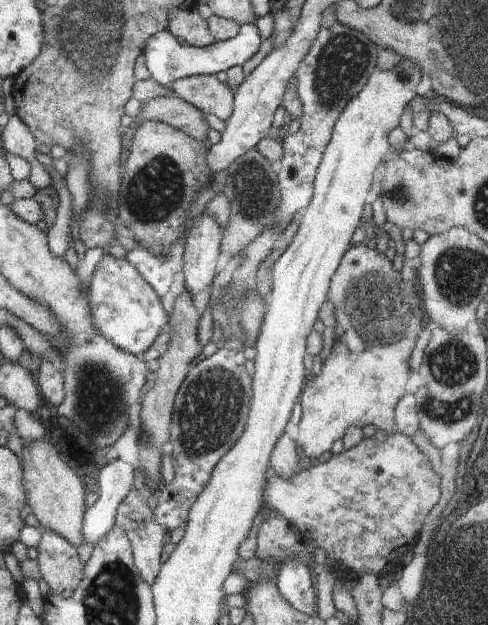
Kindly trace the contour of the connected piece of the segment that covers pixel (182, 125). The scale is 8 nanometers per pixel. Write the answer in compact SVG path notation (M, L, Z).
M169 96L156 97L142 103L141 111L133 119L137 125L153 120L166 123L204 143L207 138L207 129L210 128L204 115L203 111L184 99Z

